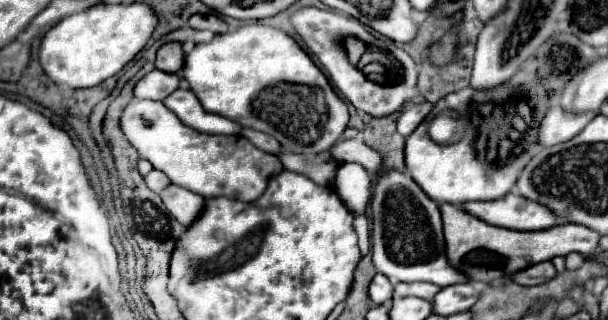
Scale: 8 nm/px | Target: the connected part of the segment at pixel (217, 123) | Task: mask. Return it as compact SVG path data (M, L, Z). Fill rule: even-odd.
M178 88L176 92L172 92L166 100L164 106L168 110L172 110L180 122L184 122L186 126L204 132L204 134L230 134L236 136L242 126L220 116L220 114L210 114L202 108L202 104L198 102L198 98L192 94L192 90L188 88Z

